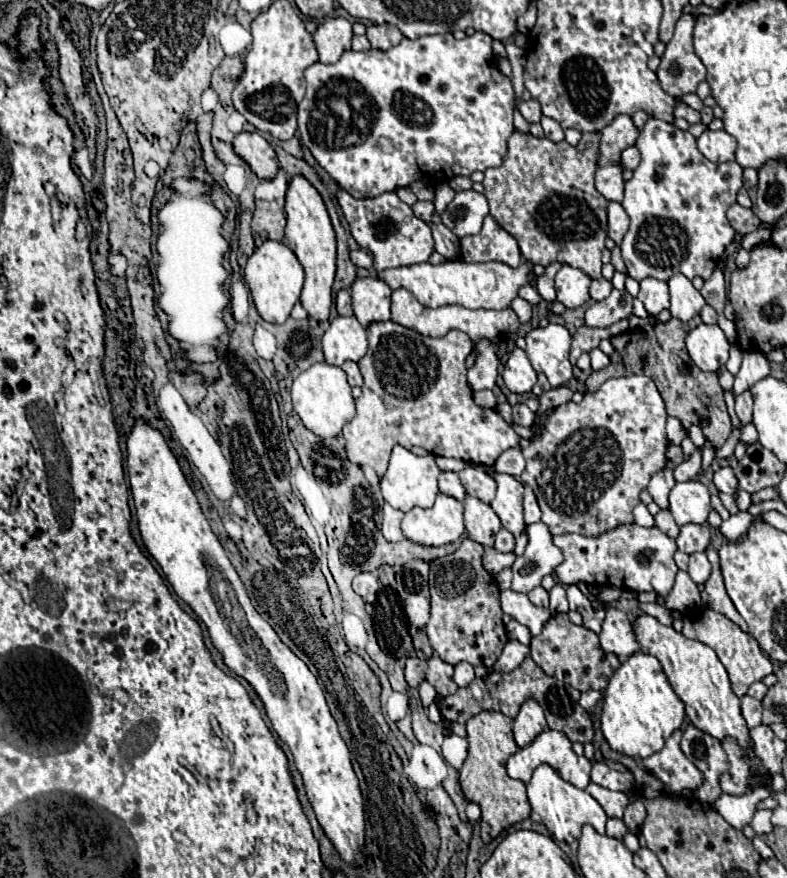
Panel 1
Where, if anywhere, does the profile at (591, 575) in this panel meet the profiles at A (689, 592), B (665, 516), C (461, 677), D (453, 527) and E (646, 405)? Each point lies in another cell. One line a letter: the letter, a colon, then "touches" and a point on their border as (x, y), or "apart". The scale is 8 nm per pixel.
A: touches (672, 587)
B: touches (664, 533)
C: apart
D: apart
E: touches (593, 536)

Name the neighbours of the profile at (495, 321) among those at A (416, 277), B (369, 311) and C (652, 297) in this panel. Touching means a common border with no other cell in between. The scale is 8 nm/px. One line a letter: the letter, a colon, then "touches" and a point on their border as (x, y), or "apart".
A: touches (448, 304)
B: touches (390, 304)
C: apart

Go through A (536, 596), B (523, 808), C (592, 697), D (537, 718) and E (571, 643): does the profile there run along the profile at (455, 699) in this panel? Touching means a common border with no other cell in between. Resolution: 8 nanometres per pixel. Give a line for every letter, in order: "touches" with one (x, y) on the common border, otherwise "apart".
A: apart
B: touches (489, 709)
C: touches (582, 706)
D: touches (540, 707)
E: touches (553, 675)

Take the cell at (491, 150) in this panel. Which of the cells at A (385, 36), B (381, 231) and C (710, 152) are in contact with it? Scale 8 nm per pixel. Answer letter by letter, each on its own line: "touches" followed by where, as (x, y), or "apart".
A: touches (389, 47)
B: touches (366, 198)
C: apart

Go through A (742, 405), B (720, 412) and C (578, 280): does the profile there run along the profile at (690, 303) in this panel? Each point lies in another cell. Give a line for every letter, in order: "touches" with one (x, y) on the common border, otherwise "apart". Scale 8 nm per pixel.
A: apart
B: touches (678, 319)
C: apart

